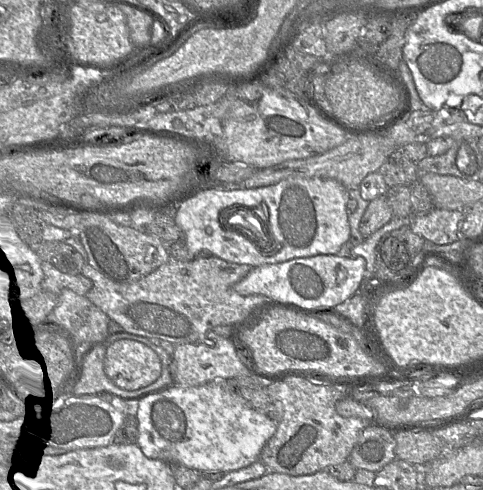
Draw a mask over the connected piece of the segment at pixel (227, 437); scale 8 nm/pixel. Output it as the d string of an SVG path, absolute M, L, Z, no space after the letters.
M214 380L198 386L172 384L166 387L162 392L138 398L136 443L149 458L181 463L195 470L234 471L257 461L264 445L277 430L277 422L251 407L229 387L226 380Z

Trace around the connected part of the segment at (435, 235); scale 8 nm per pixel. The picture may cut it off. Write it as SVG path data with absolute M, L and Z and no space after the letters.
M434 208L426 215L411 219L411 230L437 245L451 244L461 237L463 213L461 210Z

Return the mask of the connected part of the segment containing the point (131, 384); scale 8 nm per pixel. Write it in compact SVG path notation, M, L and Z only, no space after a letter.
M120 339L108 346L104 370L118 387L137 390L152 384L160 377L162 362L159 355L146 344Z

